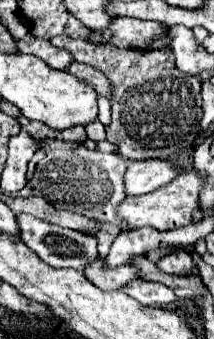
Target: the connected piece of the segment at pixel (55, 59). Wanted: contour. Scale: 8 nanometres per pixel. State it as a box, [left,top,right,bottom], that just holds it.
[18,36,74,70]

